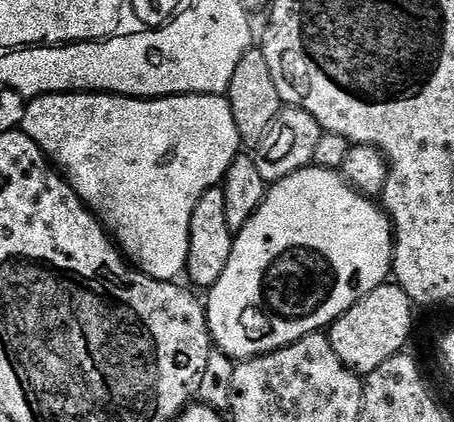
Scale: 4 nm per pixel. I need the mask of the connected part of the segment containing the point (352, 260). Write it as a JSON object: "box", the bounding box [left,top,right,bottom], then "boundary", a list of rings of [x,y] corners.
{"box":[204,166,394,362],"boundary":[[[317,166],[301,168],[296,174],[269,185],[266,197],[262,199],[262,204],[256,210],[256,214],[252,214],[252,218],[248,218],[248,222],[235,235],[232,254],[228,258],[228,266],[224,270],[224,274],[220,274],[220,282],[216,282],[213,288],[209,289],[207,296],[210,297],[205,297],[204,300],[206,321],[210,327],[210,339],[213,347],[230,357],[231,360],[241,362],[250,360],[253,356],[263,356],[269,352],[280,350],[313,332],[329,329],[330,325],[339,320],[353,304],[360,302],[365,296],[372,294],[372,290],[387,283],[393,267],[394,225],[391,224],[385,211],[371,197],[357,192],[346,181],[346,177],[342,175],[341,171]]]}

